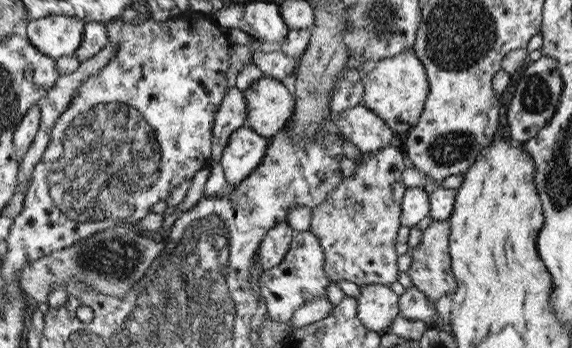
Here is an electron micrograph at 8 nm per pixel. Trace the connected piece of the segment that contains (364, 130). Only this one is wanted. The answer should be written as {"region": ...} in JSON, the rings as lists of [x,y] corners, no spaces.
{"region":[[[362,104],[338,115],[337,128],[343,139],[352,143],[362,154],[378,153],[392,144],[394,132],[376,111]]]}

